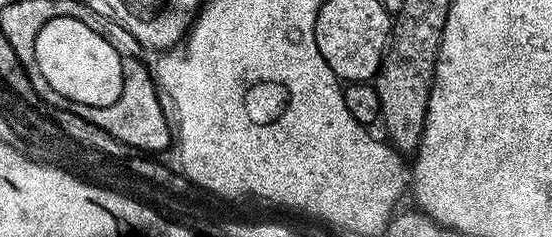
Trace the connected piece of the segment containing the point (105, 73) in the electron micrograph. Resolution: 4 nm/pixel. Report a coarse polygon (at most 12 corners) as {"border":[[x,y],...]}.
{"border":[[55,20],[37,66],[85,106],[120,98],[120,49],[75,20]]}

